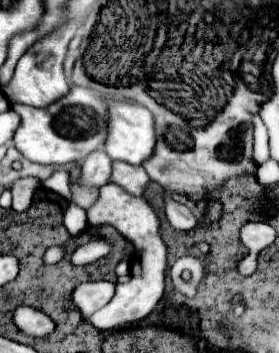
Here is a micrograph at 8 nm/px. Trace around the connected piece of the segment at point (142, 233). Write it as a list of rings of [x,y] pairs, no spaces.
[[[107,185],[99,191],[99,199],[87,209],[87,223],[89,227],[101,227],[101,225],[111,225],[117,229],[117,233],[121,237],[125,237],[129,243],[133,243],[135,247],[135,255],[133,255],[133,265],[131,265],[131,281],[125,285],[115,284],[99,280],[88,281],[78,285],[72,293],[72,301],[79,303],[79,295],[83,295],[83,289],[113,289],[113,299],[99,311],[93,310],[101,307],[93,307],[93,309],[79,309],[82,316],[87,318],[87,323],[91,325],[129,325],[135,321],[145,319],[149,313],[155,311],[155,307],[159,305],[165,291],[165,243],[161,237],[161,221],[155,213],[155,209],[145,201],[145,197],[135,197],[131,193],[127,193],[123,187],[119,185]]]

